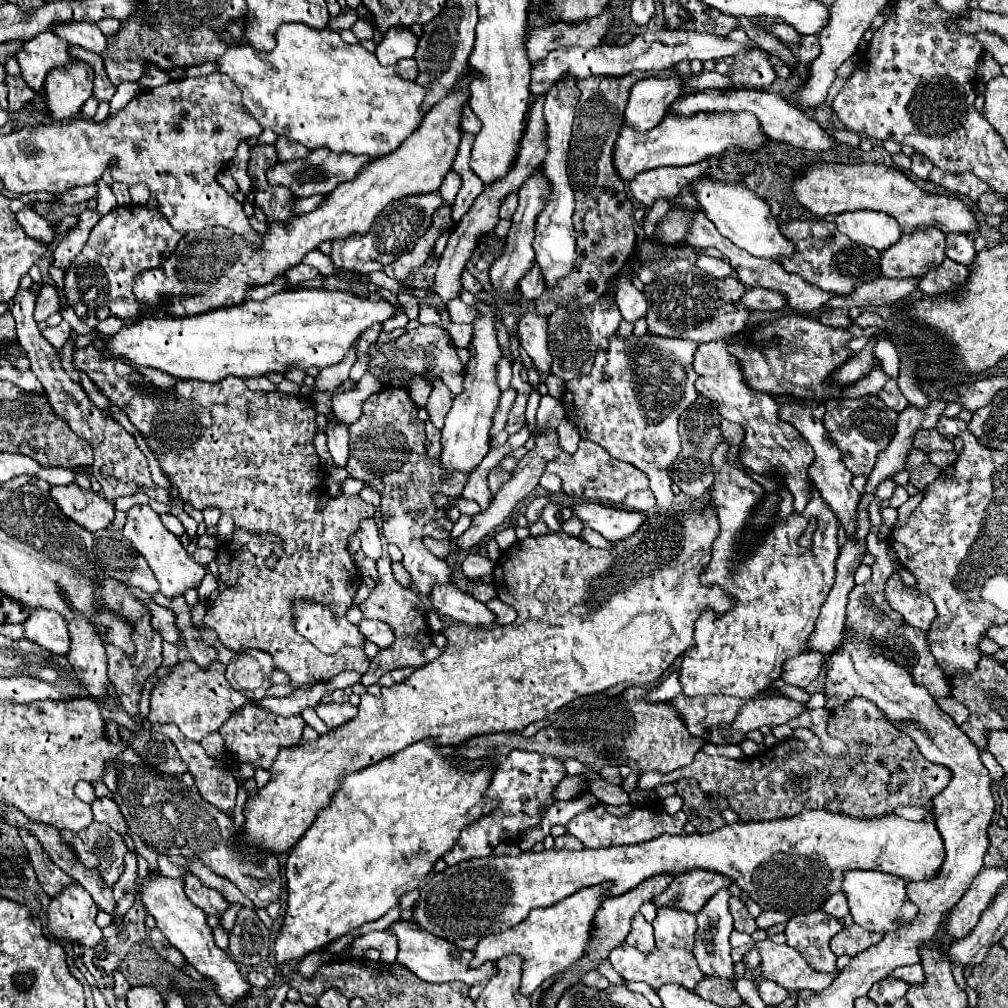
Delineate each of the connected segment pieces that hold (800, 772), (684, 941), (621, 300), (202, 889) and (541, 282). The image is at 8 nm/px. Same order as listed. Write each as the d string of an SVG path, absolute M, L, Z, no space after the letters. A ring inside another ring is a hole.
M847 734L849 736L849 756L847 762L831 760L821 754L819 750L819 738L815 736L811 742L799 742L797 738L787 738L783 742L777 742L773 748L767 748L765 752L759 752L751 756L749 760L729 760L719 756L707 756L705 752L697 752L691 766L685 766L683 770L675 770L671 774L657 774L647 772L639 778L639 788L655 788L659 784L669 784L679 778L695 778L699 782L699 788L709 794L721 794L727 796L729 808L741 818L741 820L773 820L773 818L791 818L799 814L805 808L811 810L827 810L827 812L839 812L839 814L851 814L851 816L863 816L863 818L881 818L893 812L895 806L925 806L929 804L951 780L951 772L941 766L933 764L923 754L919 754L919 748L907 734ZM861 744L867 744L867 750L861 752Z
M663 908L663 910L657 910L657 918L653 920L653 928L655 928L653 952L643 954L637 948L621 944L611 952L609 962L629 982L645 982L651 988L659 988L665 984L679 984L679 986L685 986L689 992L695 992L697 982L701 982L705 978L705 974L701 972L701 968L697 966L697 960L693 956L695 916L683 914L679 910Z
M623 276L617 280L615 286L615 304L621 312L621 316L627 322L635 322L647 314L647 302L643 298L643 292L639 292L629 276Z
M185 872L183 876L185 880L185 894L191 898L191 902L195 902L195 906L199 906L205 914L213 914L213 916L219 916L227 910L227 902L225 898L213 890L213 888L207 888L199 882L199 878L195 878L195 874L191 872Z
M535 262L535 264L531 266L531 270L519 280L519 290L521 290L521 294L527 296L527 298L539 298L545 288L547 288L547 286L545 286L545 278L543 278L543 274L541 274L539 264Z

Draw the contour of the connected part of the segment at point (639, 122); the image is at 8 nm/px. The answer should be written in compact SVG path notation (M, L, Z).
M651 76L651 78L637 80L629 92L625 122L639 132L651 130L663 120L667 108L677 100L679 94L681 88L677 76L671 78Z

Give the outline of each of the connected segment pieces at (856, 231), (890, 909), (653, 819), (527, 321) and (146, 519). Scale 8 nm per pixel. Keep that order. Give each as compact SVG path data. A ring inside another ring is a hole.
M857 210L857 212L839 214L835 218L835 226L851 242L871 246L879 252L893 246L903 234L895 218L875 210Z
M847 870L843 872L841 892L847 898L853 922L869 932L897 930L901 922L911 922L917 914L915 904L905 900L905 880L893 874L875 872L875 870Z
M595 806L595 808L589 808L587 812L577 814L565 826L565 830L571 836L575 836L577 840L581 840L585 848L605 848L605 846L638 844L645 840L651 840L651 838L657 838L663 832L683 834L685 822L687 822L687 818L683 812L679 812L679 816L669 816L669 814L661 812L657 806L635 808L629 816L613 816L603 806Z
M539 312L521 314L517 336L535 368L547 372L551 368L551 354L547 350L547 318Z
M139 504L139 506L129 508L127 510L127 522L125 522L121 532L135 546L135 550L145 556L147 564L151 566L151 570L157 576L157 582L161 586L161 594L165 594L167 598L183 596L185 590L197 588L201 584L201 578L205 576L205 568L201 564L197 564L185 552L181 540L161 524L159 514L155 510L151 510L149 504Z

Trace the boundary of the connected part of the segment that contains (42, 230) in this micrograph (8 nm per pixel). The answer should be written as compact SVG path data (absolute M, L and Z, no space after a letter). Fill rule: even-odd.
M25 206L25 208L17 214L17 222L19 222L19 226L21 226L27 234L31 234L31 238L35 238L37 242L41 242L41 244L53 244L53 242L55 242L55 232L53 232L53 228L49 226L49 222L47 222L43 216L39 216L35 210L31 210L29 206Z

